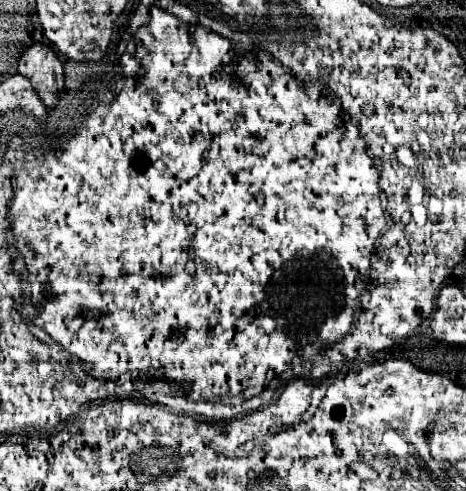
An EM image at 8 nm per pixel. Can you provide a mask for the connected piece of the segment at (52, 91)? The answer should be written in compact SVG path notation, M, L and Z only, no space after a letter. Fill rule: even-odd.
M41 43L29 47L19 59L17 73L29 77L33 91L49 111L57 107L63 95L63 65L51 47Z

